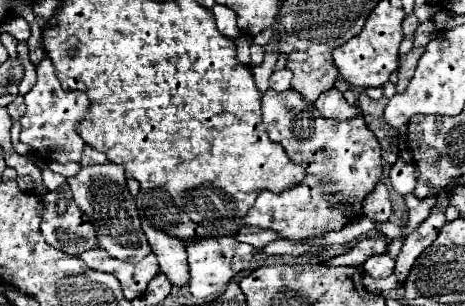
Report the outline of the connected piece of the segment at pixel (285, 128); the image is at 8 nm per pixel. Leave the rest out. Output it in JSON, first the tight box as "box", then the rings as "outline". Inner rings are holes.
{"box":[244,89,384,241],"outline":[[[268,89],[266,95],[262,97],[262,117],[270,141],[282,145],[292,161],[302,161],[306,177],[298,187],[290,189],[288,193],[260,193],[256,197],[254,207],[246,213],[244,225],[258,229],[272,229],[282,239],[302,241],[310,237],[320,237],[328,231],[340,231],[348,223],[352,223],[356,219],[356,213],[362,211],[362,201],[376,189],[382,177],[382,163],[384,163],[380,157],[380,143],[376,135],[366,127],[364,119],[356,117],[350,121],[336,121],[336,119],[322,119],[318,115],[314,117],[314,105],[300,99],[300,95],[292,89],[284,93]]]}

